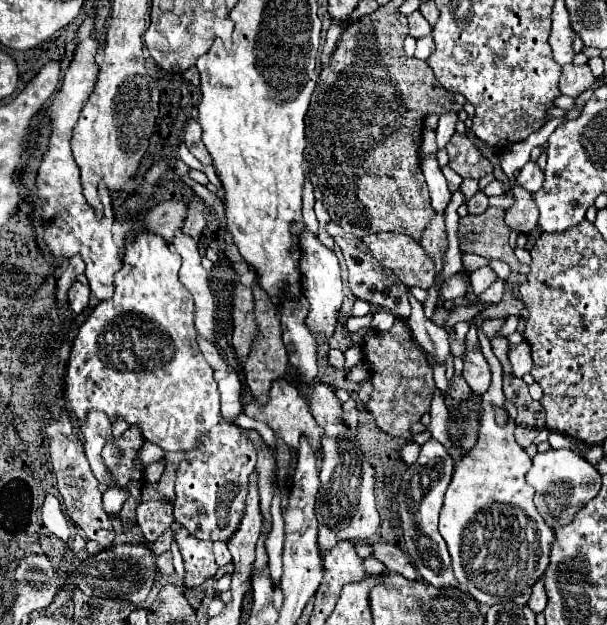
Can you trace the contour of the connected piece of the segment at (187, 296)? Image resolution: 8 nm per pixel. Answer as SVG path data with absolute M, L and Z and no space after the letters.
M147 228L137 230L135 238L125 244L123 266L115 272L113 298L95 306L73 340L65 378L51 406L55 420L59 420L63 404L71 408L77 426L85 424L91 410L101 410L109 416L111 424L117 422L117 418L123 418L131 426L139 426L147 442L157 444L167 452L189 452L199 448L201 436L209 434L209 430L219 424L221 400L217 382L213 380L211 366L203 360L197 348L195 304L191 292L179 282L179 266L181 256L171 244Z

